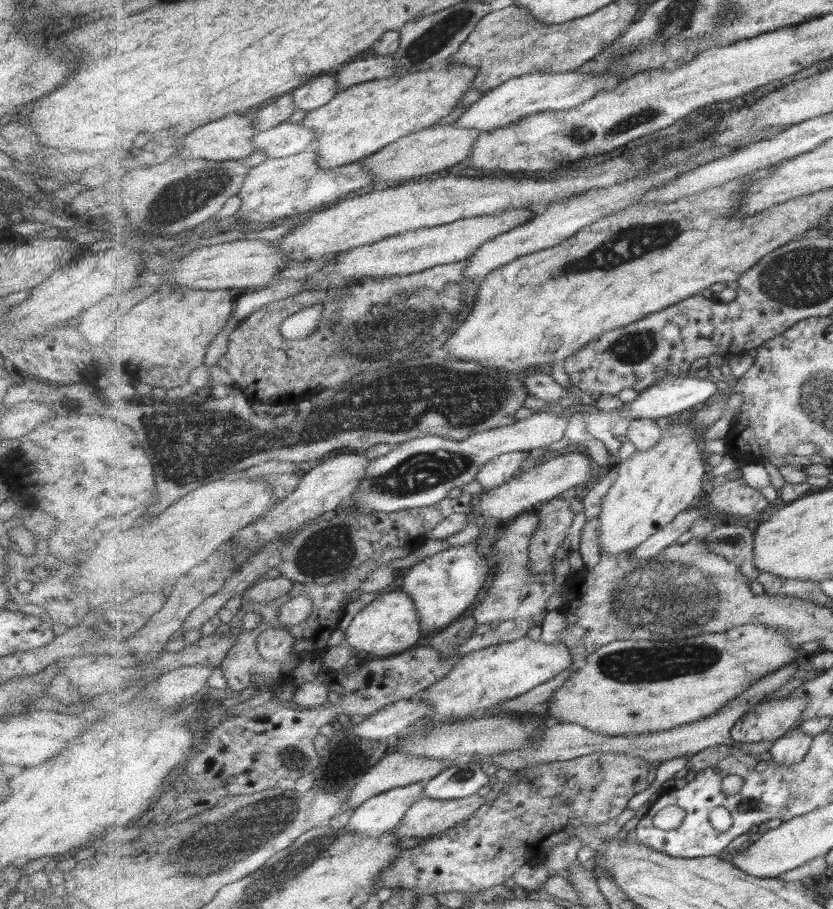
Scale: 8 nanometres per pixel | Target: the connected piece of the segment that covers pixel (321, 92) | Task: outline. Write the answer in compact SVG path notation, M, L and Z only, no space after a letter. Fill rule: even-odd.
M335 74L317 77L292 93L295 110L311 112L325 106L341 91Z

